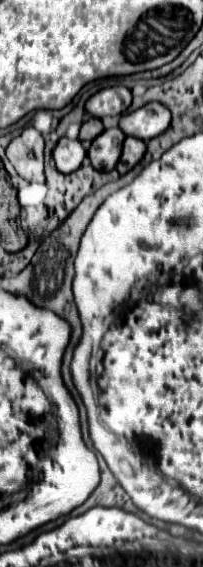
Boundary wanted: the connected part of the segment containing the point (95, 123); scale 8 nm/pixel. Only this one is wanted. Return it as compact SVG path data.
M91 118L87 120L83 126L81 126L81 132L79 132L79 140L81 142L91 142L93 138L97 138L97 134L103 132L103 124L99 118Z

